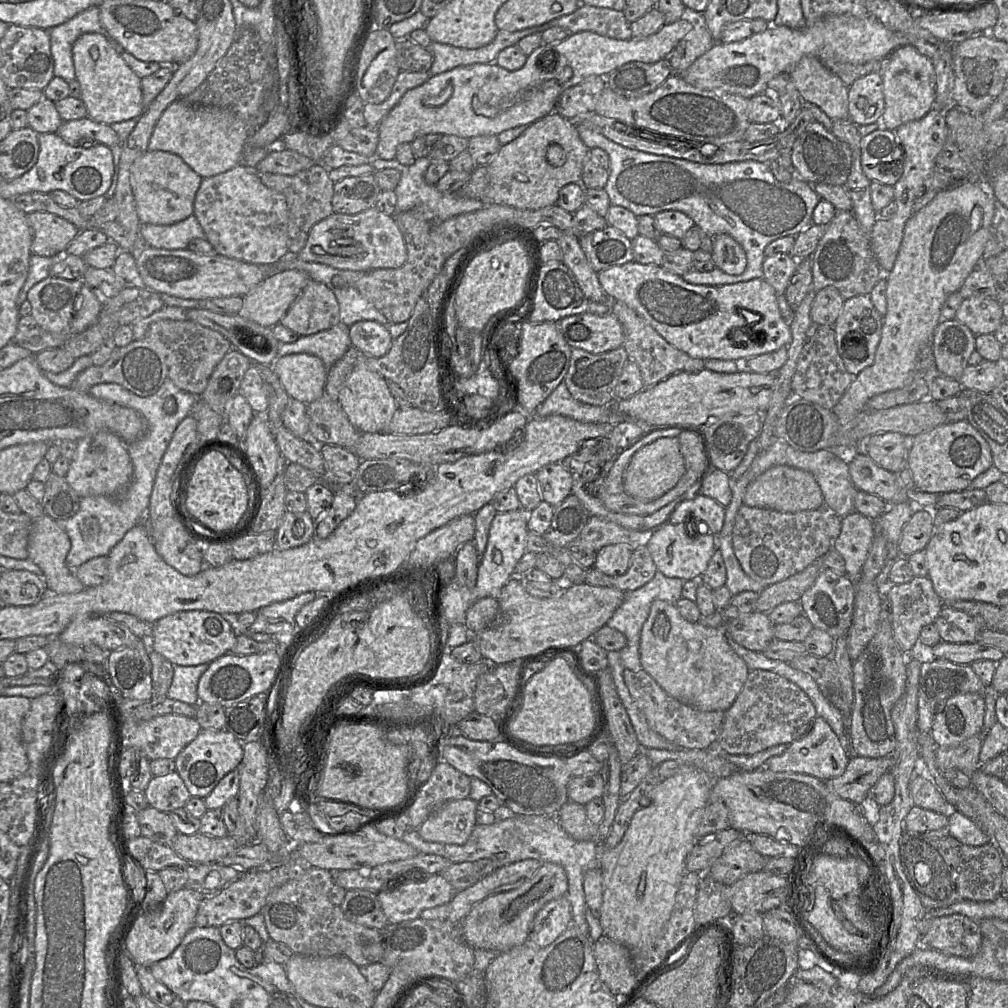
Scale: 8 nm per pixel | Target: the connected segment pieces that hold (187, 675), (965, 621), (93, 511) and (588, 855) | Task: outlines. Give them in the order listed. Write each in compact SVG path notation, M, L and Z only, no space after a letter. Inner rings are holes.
M210 663L197 666L180 666L173 664L174 675L167 697L190 705L198 705L197 686L200 677L208 669Z
M943 607L934 621L942 641L953 644L973 644L980 629L969 614Z
M171 380L164 381L158 390L150 396L139 396L116 383L96 384L90 388L89 393L93 397L103 401L115 403L138 411L146 421L146 432L140 439L127 444L127 449L133 464L133 475L131 481L120 495L114 497L83 497L80 500L79 510L74 516L65 520L56 520L57 524L68 534L71 541L71 548L66 557L66 565L72 569L77 569L80 565L92 558L98 556L108 556L112 548L123 539L125 534L144 519L149 507L154 481L163 455L172 439L176 428L186 416L190 415L191 409L198 400L197 396L181 390ZM167 397L175 398L177 403L177 409L172 414L165 412L163 407L164 401Z
M498 815L498 820L493 824L476 824L470 837L462 845L425 841L416 829L404 831L401 839L414 847L419 853L440 855L451 863L475 862L482 858L488 858L497 867L525 859L559 864L564 868L567 875L566 897L571 905L572 921L583 934L589 935L589 928L585 919L586 903L583 879L588 870L599 865L599 846L596 841L574 840L562 829L556 816L516 815L505 818Z

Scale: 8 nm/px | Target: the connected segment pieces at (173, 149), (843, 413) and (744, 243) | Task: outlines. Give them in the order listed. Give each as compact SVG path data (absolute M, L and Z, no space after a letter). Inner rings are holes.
M177 99L159 118L151 135L148 150L166 151L180 156L202 178L225 172L243 163L248 131L245 121L236 113L215 106Z
M989 180L985 184L958 183L939 192L906 222L902 242L886 278L886 313L873 363L853 377L832 411L840 426L866 408L867 401L880 393L907 385L917 373L921 349L932 344L941 309L947 297L959 291L971 271L982 262L985 245L995 233L992 219L995 197Z
M583 125L576 129L589 149L598 147L609 155L609 178L604 189L611 205L625 207L636 216L677 210L690 217L707 236L728 234L743 248L747 266L742 274L730 275L716 267L704 272L692 270L682 275L692 284L722 286L762 278L767 245L804 231L812 223L813 211L821 200L812 185L799 177L788 183L778 181L768 163L745 160L702 164L628 148Z

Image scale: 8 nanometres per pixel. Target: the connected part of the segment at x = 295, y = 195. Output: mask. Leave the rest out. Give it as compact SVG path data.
M319 162L295 175L261 173L260 178L266 186L284 195L288 207L289 251L300 252L314 225L334 212L332 197L335 183L329 178L329 171Z

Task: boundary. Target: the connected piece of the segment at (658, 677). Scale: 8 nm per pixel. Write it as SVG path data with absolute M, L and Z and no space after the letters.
M652 602L641 630L640 662L671 697L701 711L728 710L742 690L749 669L728 643L723 627L707 627L685 620L676 604Z

